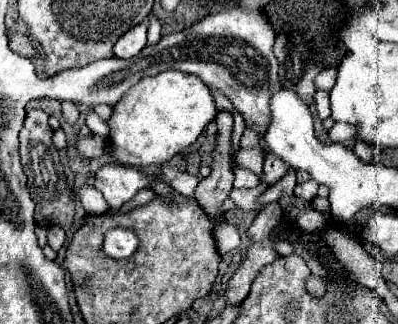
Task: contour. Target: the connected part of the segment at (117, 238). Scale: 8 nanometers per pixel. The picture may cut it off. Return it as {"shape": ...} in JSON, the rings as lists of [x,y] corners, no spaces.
{"shape":[[[110,229],[104,237],[104,253],[112,259],[130,257],[138,247],[138,237],[130,229]]]}

